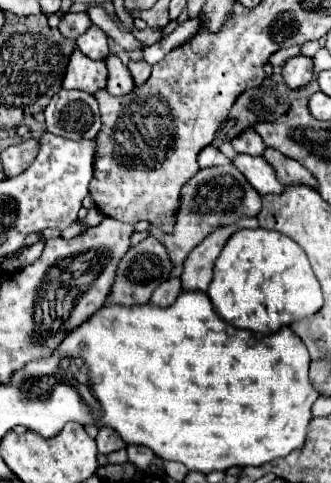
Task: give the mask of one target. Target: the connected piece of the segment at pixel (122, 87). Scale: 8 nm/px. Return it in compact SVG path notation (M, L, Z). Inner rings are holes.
M108 54L104 58L104 62L108 66L108 84L106 84L106 90L112 96L126 96L128 92L132 92L134 80L132 80L128 68L120 62L120 58L116 54Z

